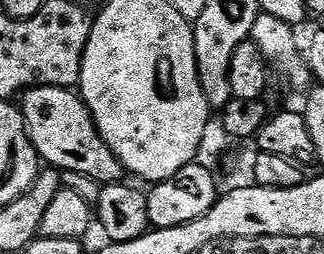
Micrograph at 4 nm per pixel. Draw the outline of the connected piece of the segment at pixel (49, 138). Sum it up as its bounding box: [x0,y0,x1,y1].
[22,87,126,185]

